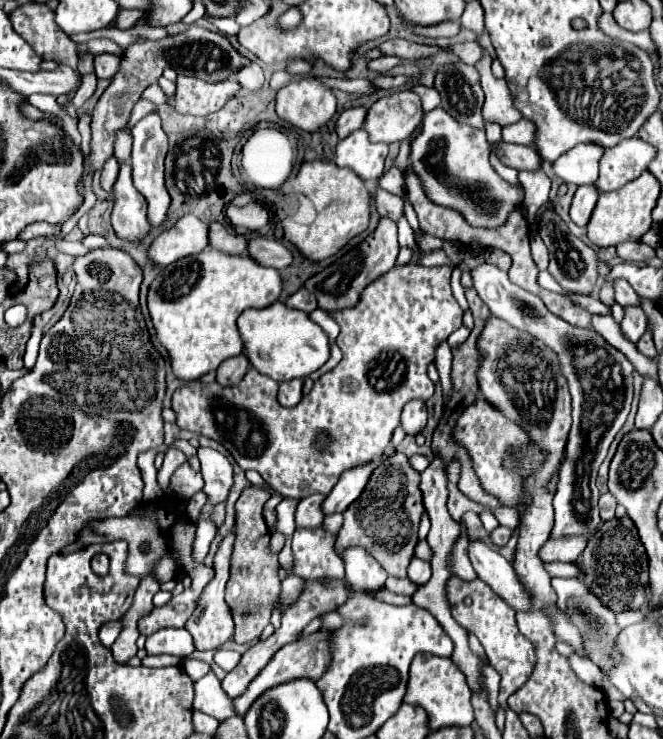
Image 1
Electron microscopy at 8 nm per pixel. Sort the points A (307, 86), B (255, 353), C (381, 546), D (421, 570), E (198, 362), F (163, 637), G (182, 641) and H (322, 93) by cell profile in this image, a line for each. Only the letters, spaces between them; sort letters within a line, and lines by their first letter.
A H
B
C
D
E
F G

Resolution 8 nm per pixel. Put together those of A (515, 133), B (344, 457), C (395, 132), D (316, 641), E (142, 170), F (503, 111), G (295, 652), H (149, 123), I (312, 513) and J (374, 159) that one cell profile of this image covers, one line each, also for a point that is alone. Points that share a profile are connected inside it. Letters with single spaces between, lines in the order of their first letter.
A
B
C
D G
E H
F
I
J

